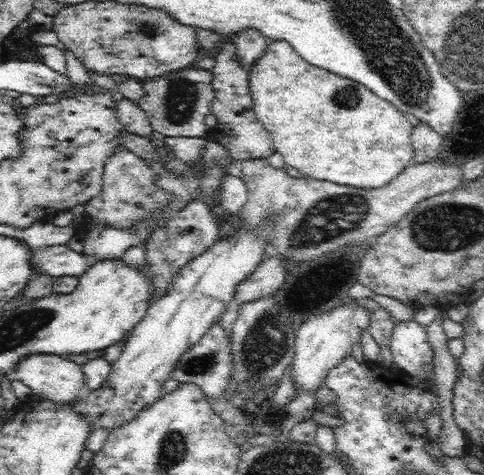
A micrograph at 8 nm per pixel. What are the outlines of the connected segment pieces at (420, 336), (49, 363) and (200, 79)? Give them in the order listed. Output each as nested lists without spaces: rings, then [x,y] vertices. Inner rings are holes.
[[[414,320],[396,321],[389,348],[398,369],[424,378],[434,375],[433,351],[426,336],[426,326]]]
[[[36,353],[20,360],[11,377],[26,384],[34,397],[42,395],[44,399],[50,399],[56,404],[70,404],[79,400],[85,374],[82,365],[74,363],[66,356]]]
[[[192,66],[186,69],[168,72],[159,77],[152,77],[149,80],[143,80],[144,94],[139,98],[138,104],[149,117],[153,131],[161,132],[166,136],[184,136],[184,137],[206,137],[208,128],[204,119],[211,114],[212,100],[215,92],[212,88],[212,71],[200,69]]]

